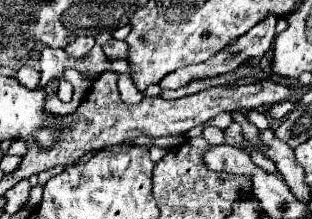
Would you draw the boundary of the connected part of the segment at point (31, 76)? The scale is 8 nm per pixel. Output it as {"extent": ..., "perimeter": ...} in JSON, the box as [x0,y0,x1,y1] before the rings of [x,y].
{"extent":[16,66,40,90],"perimeter":[[[22,66],[22,68],[18,70],[16,78],[18,78],[18,82],[20,82],[24,88],[28,88],[28,90],[36,90],[36,88],[40,86],[40,72],[34,70],[34,68]]]}

